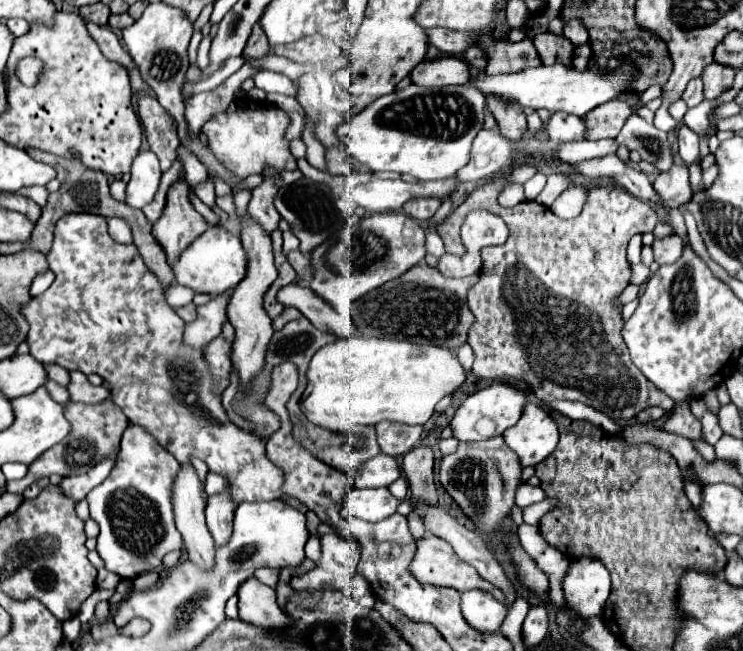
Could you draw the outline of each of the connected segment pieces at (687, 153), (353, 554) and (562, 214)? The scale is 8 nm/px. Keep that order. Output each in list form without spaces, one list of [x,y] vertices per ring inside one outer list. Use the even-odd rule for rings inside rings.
[[[687,126],[679,128],[677,142],[679,142],[679,156],[687,166],[693,162],[699,162],[699,138],[693,130],[689,130]]]
[[[339,534],[323,536],[323,558],[317,562],[315,570],[293,578],[291,586],[301,590],[303,586],[309,590],[315,588],[341,588],[345,582],[352,580],[359,564],[359,544],[353,540],[345,540]]]
[[[573,186],[571,190],[565,190],[551,206],[551,212],[563,220],[575,218],[581,214],[587,194],[589,194],[591,186]]]

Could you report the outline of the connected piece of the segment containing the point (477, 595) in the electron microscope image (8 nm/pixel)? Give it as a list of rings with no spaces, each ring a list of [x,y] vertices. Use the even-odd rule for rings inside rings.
[[[469,590],[461,594],[461,610],[469,626],[483,632],[497,632],[507,616],[507,608],[497,602],[489,592]]]

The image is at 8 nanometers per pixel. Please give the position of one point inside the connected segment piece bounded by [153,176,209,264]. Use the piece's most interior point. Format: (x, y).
(180, 223)

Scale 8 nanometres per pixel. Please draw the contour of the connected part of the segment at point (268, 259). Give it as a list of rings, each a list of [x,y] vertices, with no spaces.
[[[245,214],[241,218],[241,242],[243,248],[247,252],[247,274],[243,278],[243,282],[239,282],[239,286],[233,292],[233,298],[227,306],[227,316],[229,322],[233,324],[237,338],[235,338],[235,346],[233,346],[233,362],[237,366],[239,372],[239,394],[243,390],[243,386],[253,378],[253,374],[257,374],[263,368],[263,360],[265,360],[265,348],[267,342],[271,340],[273,328],[271,328],[271,318],[267,316],[265,308],[263,308],[263,298],[269,290],[269,286],[275,282],[277,278],[277,268],[273,264],[273,252],[271,252],[271,238],[263,234],[263,230],[249,220],[249,216]]]

